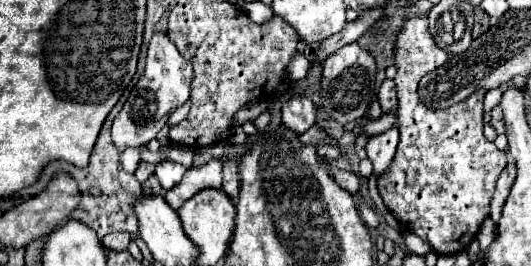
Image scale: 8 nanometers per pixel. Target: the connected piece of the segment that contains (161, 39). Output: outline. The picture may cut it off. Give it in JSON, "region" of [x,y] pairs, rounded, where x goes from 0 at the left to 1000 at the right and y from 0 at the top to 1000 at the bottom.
{"region":[[[290,120],[279,173],[271,278],[256,308],[256,346],[245,346],[237,391],[230,398],[226,429],[215,444],[211,466],[211,534],[218,541],[218,556],[234,564],[241,549],[264,549],[294,519],[298,489],[316,459],[320,429],[354,376],[358,301],[362,301],[358,233],[335,195],[331,165],[320,158],[313,120]]]}

